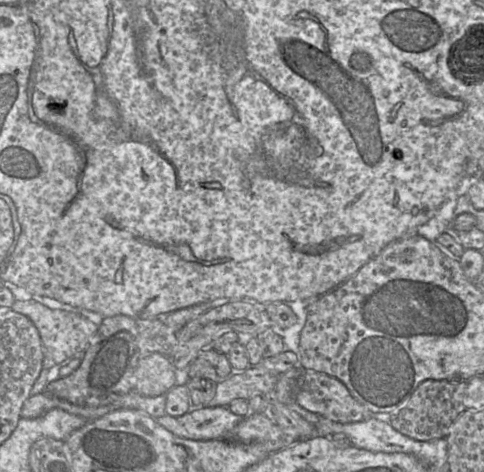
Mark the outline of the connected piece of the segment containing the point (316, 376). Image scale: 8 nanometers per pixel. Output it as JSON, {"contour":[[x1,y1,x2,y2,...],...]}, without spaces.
{"contour":[[313,370,302,371,295,385,293,400,320,418,342,424,361,422,371,416,341,381]]}

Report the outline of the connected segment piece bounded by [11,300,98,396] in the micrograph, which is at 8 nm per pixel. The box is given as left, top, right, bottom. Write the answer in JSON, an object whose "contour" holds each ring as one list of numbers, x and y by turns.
{"contour":[[15,300,11,308,28,317,37,328,41,338,44,358,42,371,30,392,30,396,34,396,46,390,49,370,53,366,71,359,77,353,86,351,97,333,98,321,96,318,89,318,80,313,52,309,34,300]]}

